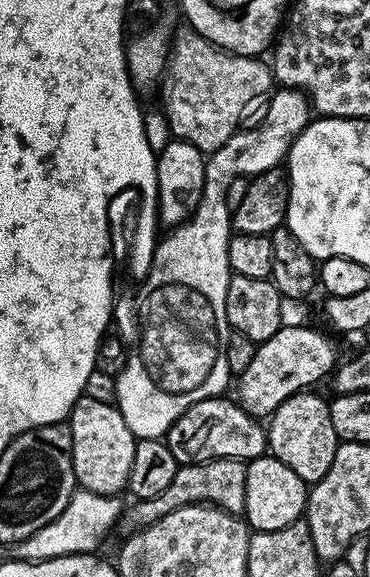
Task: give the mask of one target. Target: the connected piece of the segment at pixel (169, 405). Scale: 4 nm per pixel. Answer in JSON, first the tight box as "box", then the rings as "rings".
{"box":[115,319,233,441],"rings":[[[221,319],[219,323],[221,327],[221,357],[217,359],[219,363],[215,365],[215,369],[211,369],[211,373],[207,371],[205,377],[201,379],[201,383],[190,387],[180,387],[178,391],[167,389],[167,387],[159,387],[155,379],[149,379],[149,363],[145,359],[145,353],[138,348],[128,356],[127,366],[119,372],[119,376],[115,378],[115,408],[121,411],[121,415],[125,419],[125,423],[129,427],[129,431],[135,438],[140,441],[145,439],[153,439],[158,441],[166,438],[167,432],[173,427],[173,423],[177,423],[177,419],[181,419],[181,415],[185,415],[185,411],[193,403],[203,401],[207,397],[218,397],[226,394],[228,391],[227,384],[232,384],[233,374],[229,367],[229,359],[225,359],[225,347],[228,339],[231,338],[232,328],[227,324],[227,319]]]}

